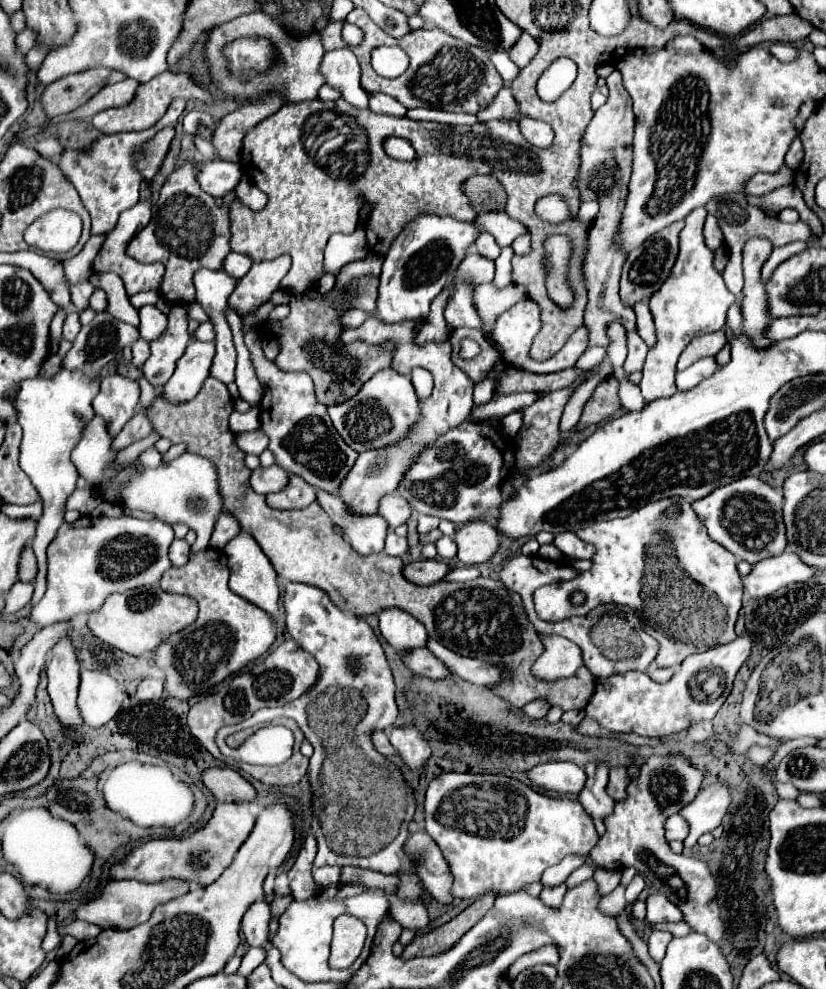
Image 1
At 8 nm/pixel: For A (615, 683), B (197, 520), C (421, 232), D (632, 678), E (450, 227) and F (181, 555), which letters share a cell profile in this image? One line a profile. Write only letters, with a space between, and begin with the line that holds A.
A D
B
C E
F

